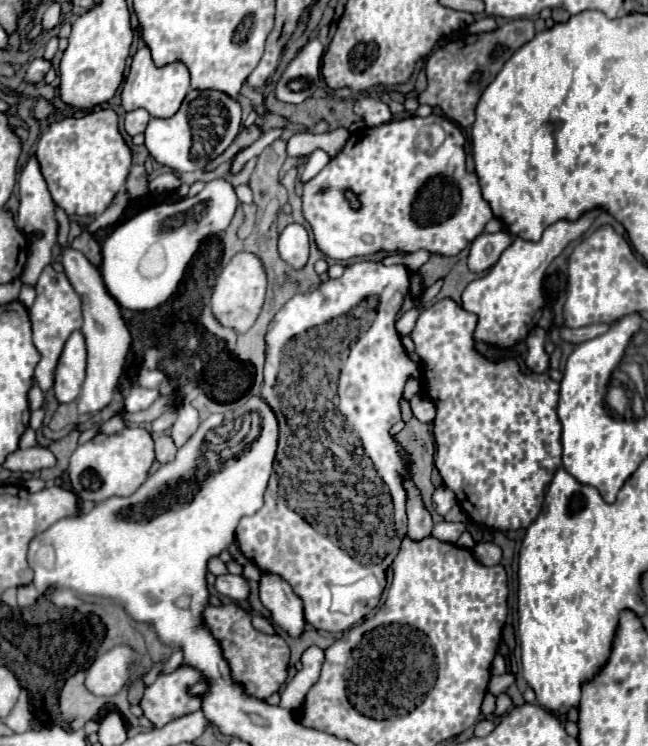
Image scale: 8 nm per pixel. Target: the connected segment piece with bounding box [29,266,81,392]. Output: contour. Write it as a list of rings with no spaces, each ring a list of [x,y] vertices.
[[[47,266],[41,272],[39,282],[37,282],[37,298],[29,310],[29,318],[31,318],[31,328],[33,328],[33,344],[35,344],[37,352],[41,354],[41,360],[35,368],[35,378],[41,386],[41,390],[49,392],[53,386],[53,372],[55,372],[59,354],[63,350],[63,344],[71,332],[81,328],[81,298],[73,290],[73,286],[69,284],[65,274],[55,272],[51,266]]]

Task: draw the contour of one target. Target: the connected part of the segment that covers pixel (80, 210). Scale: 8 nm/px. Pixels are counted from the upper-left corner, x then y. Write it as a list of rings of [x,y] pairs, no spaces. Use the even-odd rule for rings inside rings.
[[[99,108],[85,118],[61,118],[49,124],[37,142],[37,160],[53,202],[65,210],[67,216],[99,216],[113,200],[113,196],[125,188],[125,178],[131,168],[131,150],[125,144],[117,128],[117,114],[111,108]]]

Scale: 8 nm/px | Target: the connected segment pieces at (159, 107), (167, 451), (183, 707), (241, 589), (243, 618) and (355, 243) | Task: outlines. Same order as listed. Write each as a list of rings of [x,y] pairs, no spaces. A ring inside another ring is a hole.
[[[143,46],[133,56],[129,76],[127,76],[123,90],[121,90],[121,100],[123,100],[123,108],[127,112],[137,110],[137,108],[145,108],[155,118],[171,118],[179,110],[187,92],[189,92],[189,72],[187,72],[187,68],[181,62],[157,68],[151,60],[149,48]]]
[[[161,436],[155,440],[155,456],[157,456],[159,464],[171,462],[175,458],[175,454],[177,454],[177,448],[169,436]]]
[[[179,666],[169,674],[159,674],[151,686],[145,686],[139,702],[145,718],[155,728],[163,728],[167,722],[199,710],[201,702],[189,694],[189,686],[197,682],[201,682],[201,674],[191,666]]]
[[[233,574],[217,576],[215,590],[227,598],[233,598],[233,600],[245,600],[249,596],[249,586],[243,580],[243,576],[233,576]]]
[[[209,604],[203,610],[203,620],[215,636],[215,640],[219,642],[223,658],[229,662],[233,682],[241,682],[241,686],[245,686],[245,694],[265,700],[279,690],[279,686],[287,678],[289,664],[289,646],[281,636],[267,636],[255,630],[251,624],[251,616],[237,604]]]
[[[431,114],[429,118],[409,116],[405,120],[391,120],[377,128],[361,128],[361,132],[353,132],[345,148],[305,184],[303,216],[311,224],[315,244],[325,256],[333,260],[349,260],[355,256],[369,256],[379,250],[415,252],[419,248],[453,256],[483,232],[485,224],[493,218],[493,212],[483,196],[479,196],[477,176],[467,174],[465,170],[465,138],[461,130],[451,120]],[[433,122],[443,126],[447,138],[437,150],[423,152],[417,148],[415,138],[423,126]],[[321,188],[327,188],[327,192],[321,194]],[[343,188],[351,188],[357,194],[361,202],[359,212],[355,212],[343,198]]]

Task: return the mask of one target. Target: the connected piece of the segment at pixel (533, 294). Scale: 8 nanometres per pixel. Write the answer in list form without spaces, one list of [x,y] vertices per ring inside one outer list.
[[[599,210],[581,216],[577,222],[555,222],[545,230],[539,242],[513,238],[511,246],[493,264],[493,270],[485,272],[481,278],[467,284],[467,288],[461,294],[461,306],[463,310],[477,316],[477,328],[473,332],[475,342],[487,342],[495,348],[513,348],[515,344],[527,338],[527,334],[535,328],[543,314],[545,300],[541,284],[547,266],[555,256],[559,256],[565,250],[569,242],[577,240],[591,226],[597,214]]]

